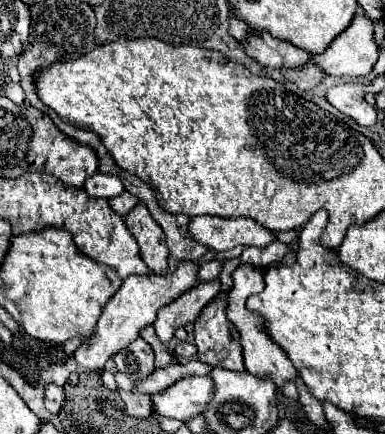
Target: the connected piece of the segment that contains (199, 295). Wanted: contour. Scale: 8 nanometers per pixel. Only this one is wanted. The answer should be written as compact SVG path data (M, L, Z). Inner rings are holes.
M218 280L202 282L202 284L194 286L192 290L184 292L182 296L178 296L168 306L160 308L156 314L156 320L152 324L160 342L166 344L168 340L174 338L176 328L194 322L196 314L200 314L200 310L218 294L218 290L220 290Z

